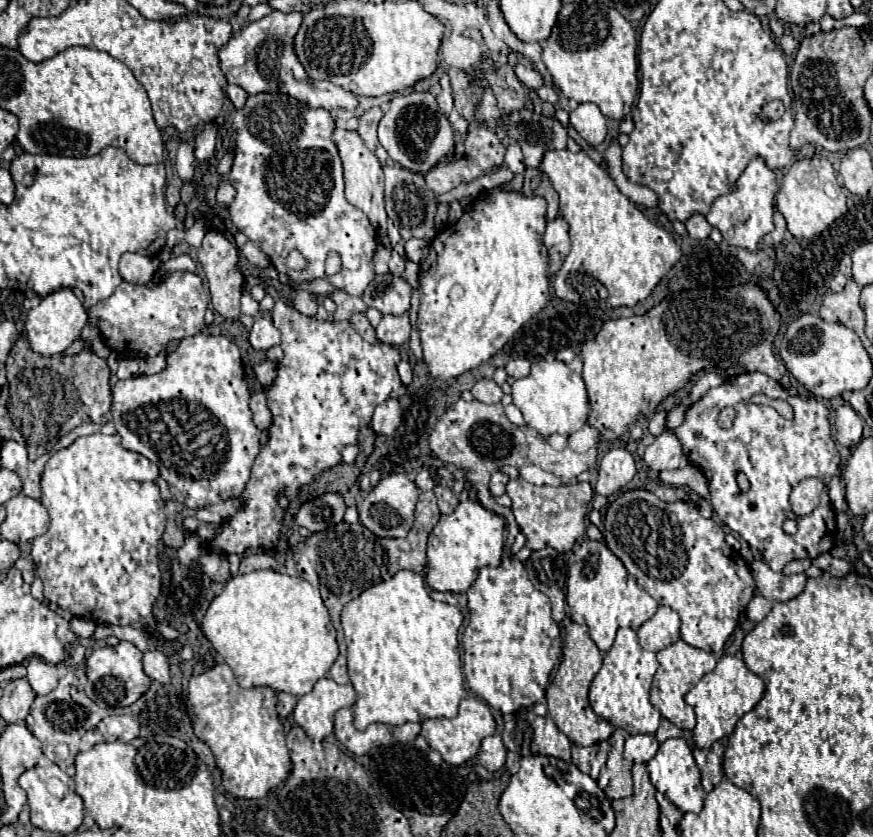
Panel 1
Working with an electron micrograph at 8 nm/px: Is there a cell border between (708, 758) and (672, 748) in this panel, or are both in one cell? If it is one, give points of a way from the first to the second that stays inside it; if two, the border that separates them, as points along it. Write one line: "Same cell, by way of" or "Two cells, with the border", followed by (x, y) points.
Two cells, with the border (693, 747), (693, 756), (701, 773), (701, 785), (706, 792)

